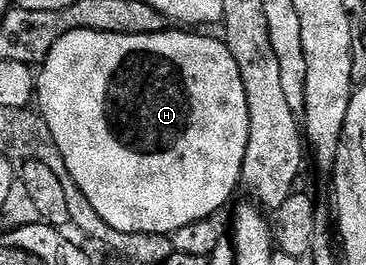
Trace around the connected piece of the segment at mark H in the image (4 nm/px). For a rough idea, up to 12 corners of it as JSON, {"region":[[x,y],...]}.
{"region":[[65,33],[37,110],[97,217],[170,237],[243,178],[222,38]]}

